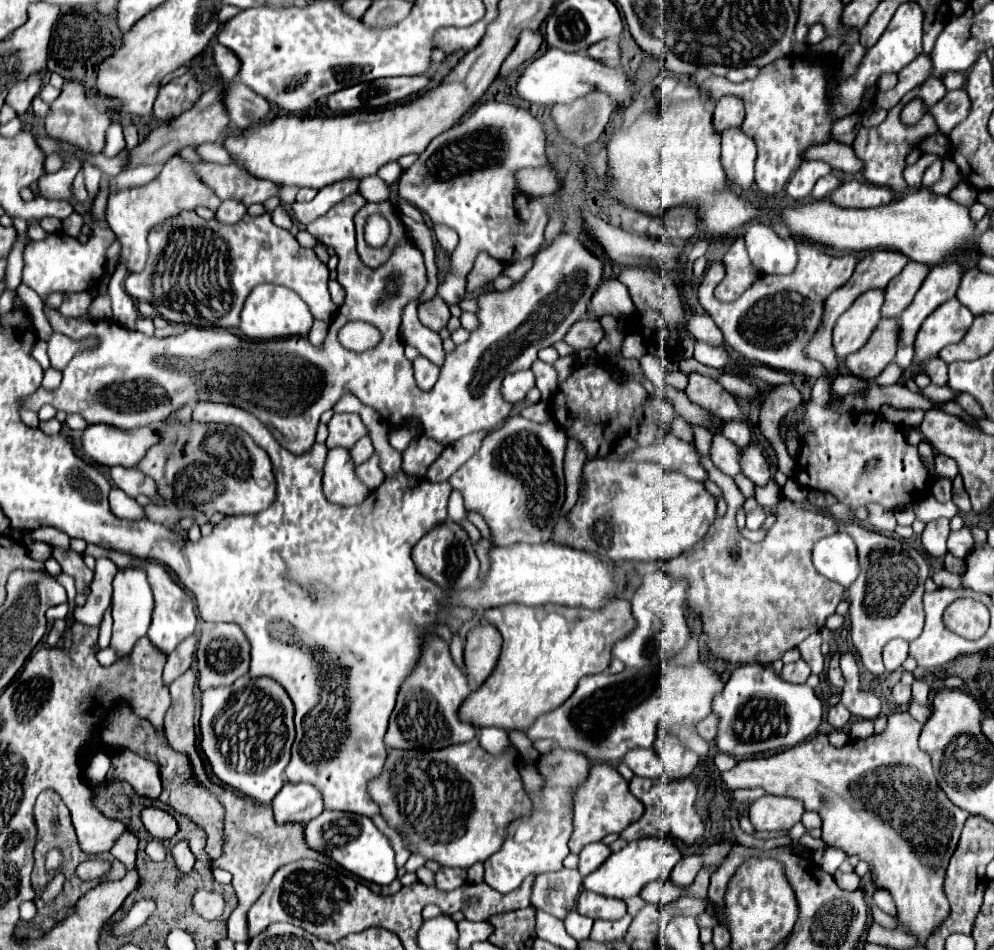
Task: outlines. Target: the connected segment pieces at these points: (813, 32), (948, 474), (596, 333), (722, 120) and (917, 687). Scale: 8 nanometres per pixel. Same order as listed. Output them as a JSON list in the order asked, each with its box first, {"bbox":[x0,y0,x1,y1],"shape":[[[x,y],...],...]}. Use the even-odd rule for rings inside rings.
[{"bbox":[808,23,828,45],"shape":[[[816,23],[816,25],[810,29],[808,43],[810,43],[810,45],[818,45],[818,43],[822,43],[826,37],[828,37],[828,33],[826,33],[824,25],[822,25],[822,23]]]},{"bbox":[934,455,958,479],"shape":[[[936,455],[936,463],[934,463],[934,475],[936,475],[936,477],[954,479],[954,477],[958,475],[956,461],[952,461],[950,457],[944,457],[944,455]]]},{"bbox":[564,317,604,351],"shape":[[[582,317],[580,321],[576,321],[570,327],[570,331],[566,333],[564,341],[580,351],[580,349],[592,349],[592,347],[596,347],[598,341],[602,339],[602,335],[604,335],[604,329],[602,329],[600,321],[596,321],[596,319],[592,321],[588,317]]]},{"bbox":[714,95,744,133],"shape":[[[736,95],[722,97],[714,109],[714,129],[722,133],[728,127],[738,127],[744,121],[744,101]]]},{"bbox":[912,679,930,704],"shape":[[[915,679],[912,684],[912,697],[914,701],[921,704],[928,704],[930,688],[922,679]]]}]

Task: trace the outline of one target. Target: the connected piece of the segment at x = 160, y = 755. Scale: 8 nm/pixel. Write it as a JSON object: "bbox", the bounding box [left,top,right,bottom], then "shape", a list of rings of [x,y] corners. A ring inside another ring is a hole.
{"bbox":[100,705,224,859],"shape":[[[118,705],[116,709],[112,709],[100,729],[100,741],[114,751],[122,751],[122,749],[130,749],[142,757],[152,759],[158,769],[160,769],[160,779],[162,779],[162,793],[160,793],[160,801],[174,807],[178,813],[186,815],[188,819],[192,819],[194,823],[198,823],[206,835],[208,835],[208,843],[206,843],[206,853],[212,859],[218,859],[222,855],[222,847],[224,847],[224,807],[218,801],[218,797],[214,793],[210,793],[206,787],[202,787],[192,773],[192,763],[188,759],[186,753],[178,753],[170,747],[164,729],[156,729],[152,723],[142,721],[140,717],[134,721],[134,711],[128,705]]]}

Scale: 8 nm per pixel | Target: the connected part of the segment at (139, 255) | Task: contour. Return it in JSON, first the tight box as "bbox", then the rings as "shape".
{"bbox":[106,157,220,273],"shape":[[[172,157],[164,171],[150,183],[142,187],[130,187],[130,189],[118,189],[110,193],[108,197],[108,209],[106,209],[106,221],[112,227],[114,235],[122,243],[122,259],[128,263],[130,273],[142,273],[146,259],[148,259],[148,233],[164,223],[168,217],[176,217],[182,211],[190,209],[194,211],[196,207],[208,207],[216,211],[220,205],[220,199],[208,189],[194,173],[192,167],[180,159]]]}

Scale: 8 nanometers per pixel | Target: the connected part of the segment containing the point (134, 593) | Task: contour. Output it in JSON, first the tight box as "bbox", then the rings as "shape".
{"bbox":[111,569,154,657],"shape":[[[120,569],[112,582],[113,595],[111,601],[111,615],[114,619],[112,627],[112,647],[120,651],[120,657],[128,655],[134,643],[146,635],[148,625],[150,625],[150,615],[154,607],[154,597],[152,597],[152,587],[148,583],[148,575],[144,569]]]}

